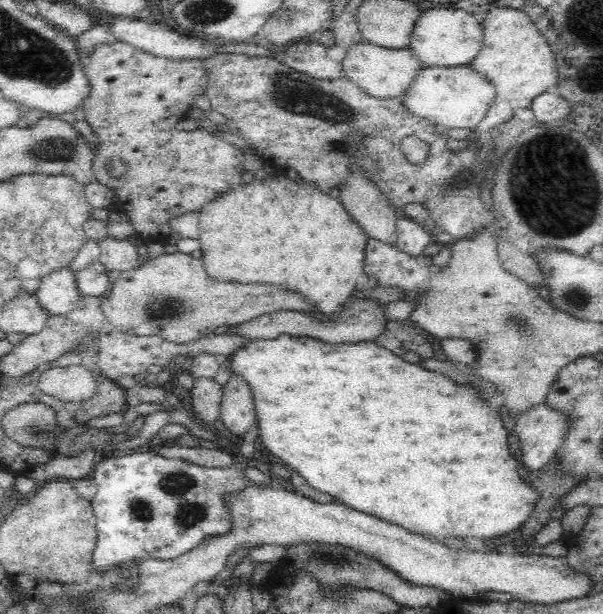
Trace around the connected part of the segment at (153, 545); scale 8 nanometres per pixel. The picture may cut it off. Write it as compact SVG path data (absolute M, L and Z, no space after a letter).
M255 420L254 424L250 427L249 431L244 434L242 441L239 442L238 445L237 454L243 457L243 461L235 461L233 464L225 467L203 467L191 464L187 461L182 461L181 459L169 459L149 452L149 449L147 450L146 448L137 450L131 453L131 455L125 455L125 457L105 459L105 461L101 461L101 463L95 465L92 469L91 476L94 478L95 485L97 486L97 493L95 493L95 497L93 497L90 502L92 503L92 508L96 517L96 528L98 532L90 565L97 571L100 571L100 573L103 573L103 571L109 571L111 567L119 566L121 563L124 564L125 562L129 564L147 558L172 560L173 558L195 549L197 545L209 537L221 537L225 535L225 533L229 533L230 530L233 529L233 522L231 522L231 510L229 510L229 506L227 506L227 502L225 502L225 497L227 497L227 495L235 495L235 493L239 493L241 489L245 489L245 485L250 485L247 476L245 476L245 469L253 463L253 453L255 451L254 441L259 433L258 421Z

